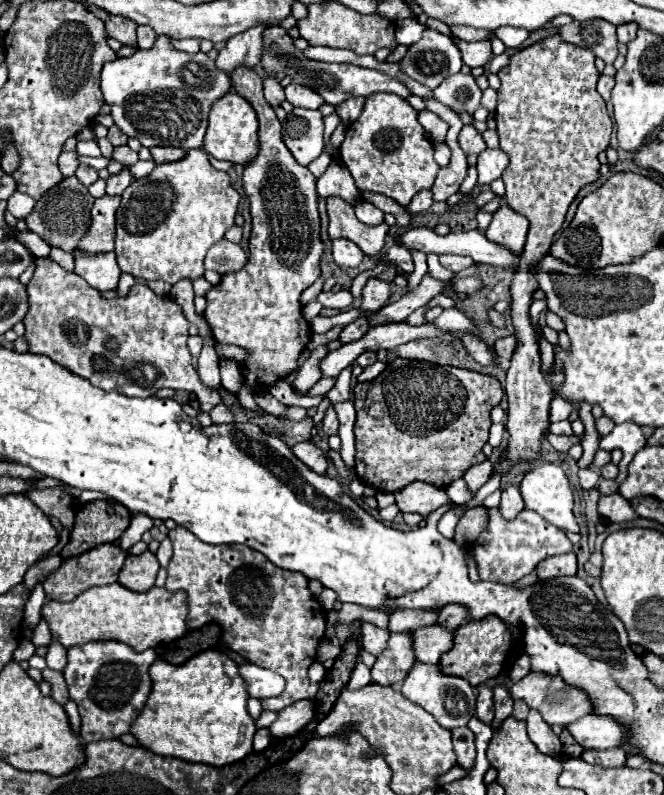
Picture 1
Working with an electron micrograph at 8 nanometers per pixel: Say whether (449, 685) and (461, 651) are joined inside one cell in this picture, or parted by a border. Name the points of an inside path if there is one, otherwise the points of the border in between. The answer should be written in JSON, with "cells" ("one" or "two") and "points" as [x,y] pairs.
{"cells":"two","points":[[439,664],[441,675],[457,676],[458,678],[467,680],[470,686],[477,687]]}

